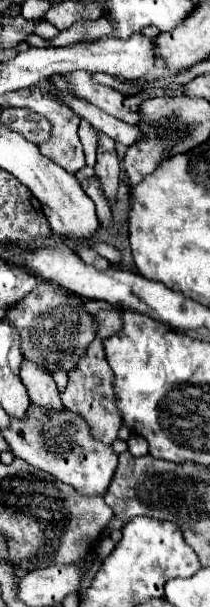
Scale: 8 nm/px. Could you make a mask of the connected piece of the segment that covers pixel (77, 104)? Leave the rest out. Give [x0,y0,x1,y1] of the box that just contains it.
[59,93,141,147]

